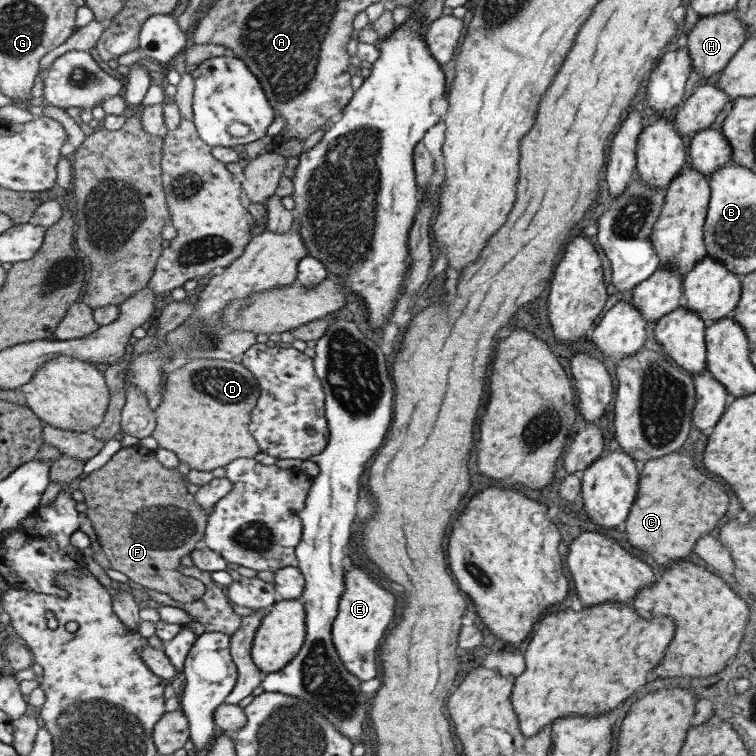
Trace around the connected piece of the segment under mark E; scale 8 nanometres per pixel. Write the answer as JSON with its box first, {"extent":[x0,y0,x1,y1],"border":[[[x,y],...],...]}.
{"extent":[330,561,395,681],"border":[[[347,561],[344,571],[344,591],[338,600],[330,637],[343,667],[359,681],[371,680],[377,674],[377,648],[393,618],[395,618],[395,596],[373,584],[361,569]]]}

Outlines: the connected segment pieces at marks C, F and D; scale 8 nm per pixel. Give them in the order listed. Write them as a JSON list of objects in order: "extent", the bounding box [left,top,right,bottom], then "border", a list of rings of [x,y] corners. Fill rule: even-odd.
[{"extent":[624,450,729,567],"border":[[[674,450],[669,454],[645,461],[644,467],[638,474],[633,506],[630,506],[629,514],[626,516],[624,528],[627,532],[628,545],[633,551],[641,552],[649,556],[653,562],[665,567],[671,562],[686,559],[692,552],[696,540],[704,534],[710,534],[727,510],[729,499],[721,485],[721,481],[713,481],[701,474],[687,453]]]},{"extent":[77,444,208,603],"border":[[[137,444],[121,447],[99,470],[90,472],[80,483],[77,495],[87,507],[83,518],[88,517],[91,520],[93,534],[108,559],[109,566],[125,574],[136,586],[165,593],[182,603],[196,601],[205,590],[204,585],[197,579],[185,576],[179,571],[179,559],[200,544],[208,515],[185,487],[186,483],[178,470],[163,468],[157,462],[153,449]]]},{"extent":[150,358,260,471],"border":[[[212,358],[191,359],[172,371],[168,370],[166,376],[161,400],[153,410],[156,425],[150,436],[156,440],[157,447],[173,452],[189,470],[199,471],[227,466],[236,458],[253,458],[260,451],[248,429],[259,388],[255,377],[241,363]]]}]

